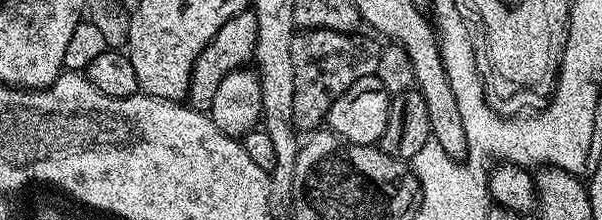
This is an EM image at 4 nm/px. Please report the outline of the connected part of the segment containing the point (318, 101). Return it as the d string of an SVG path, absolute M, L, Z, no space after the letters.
M323 28L302 30L294 35L294 123L299 129L317 129L325 121L332 102L336 102L352 82L360 82L360 78L377 73L382 48L377 39L369 40L362 35Z

